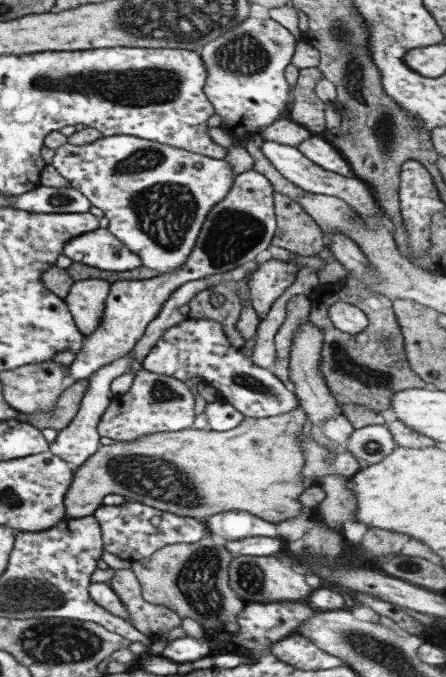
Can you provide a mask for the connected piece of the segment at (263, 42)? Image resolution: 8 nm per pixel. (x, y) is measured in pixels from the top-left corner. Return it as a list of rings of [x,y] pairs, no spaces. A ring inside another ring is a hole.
[[[245,18],[233,29],[226,30],[214,40],[207,42],[203,48],[199,48],[199,56],[203,62],[206,73],[202,92],[209,104],[213,106],[215,114],[221,118],[219,126],[225,131],[233,143],[243,143],[251,140],[259,130],[273,124],[279,114],[286,109],[289,103],[289,90],[291,86],[284,78],[285,68],[290,63],[297,42],[287,29],[273,20],[259,20],[259,18]]]

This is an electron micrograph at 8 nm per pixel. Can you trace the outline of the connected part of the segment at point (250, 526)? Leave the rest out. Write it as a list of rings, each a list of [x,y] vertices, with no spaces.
[[[223,512],[213,514],[203,522],[210,535],[217,535],[225,541],[239,540],[247,537],[273,538],[276,534],[276,524],[255,518],[245,512]]]

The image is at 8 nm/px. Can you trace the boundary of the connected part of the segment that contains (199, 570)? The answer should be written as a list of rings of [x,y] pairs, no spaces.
[[[205,537],[193,544],[163,546],[149,557],[133,561],[130,570],[141,586],[145,602],[165,606],[181,620],[191,618],[203,624],[204,630],[221,630],[221,624],[227,620],[233,622],[245,604],[228,585],[228,566],[233,556],[223,546],[215,545],[210,537]]]

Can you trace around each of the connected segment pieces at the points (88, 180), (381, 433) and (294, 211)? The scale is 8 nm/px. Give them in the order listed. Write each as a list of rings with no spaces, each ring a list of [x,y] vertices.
[[[117,134],[113,136],[102,136],[98,140],[90,144],[71,145],[68,143],[59,146],[54,150],[55,155],[51,160],[51,165],[63,177],[69,186],[79,191],[90,203],[91,206],[99,208],[108,220],[106,229],[115,237],[121,244],[125,245],[131,252],[135,253],[141,261],[141,266],[153,270],[157,276],[165,274],[165,272],[177,271],[181,268],[181,264],[185,262],[187,254],[191,252],[194,242],[197,240],[201,223],[205,219],[205,215],[213,205],[221,201],[225,194],[229,192],[229,187],[233,185],[233,177],[231,166],[223,159],[209,158],[196,153],[191,153],[185,150],[180,150],[171,146],[161,145],[154,141],[142,140],[137,136],[129,136],[125,134]]]
[[[380,423],[353,429],[345,442],[346,450],[357,458],[361,468],[379,462],[395,447],[396,442],[388,431],[388,427]]]
[[[273,192],[272,202],[276,227],[271,246],[301,256],[311,256],[324,249],[325,240],[319,226],[297,202],[277,192]]]

